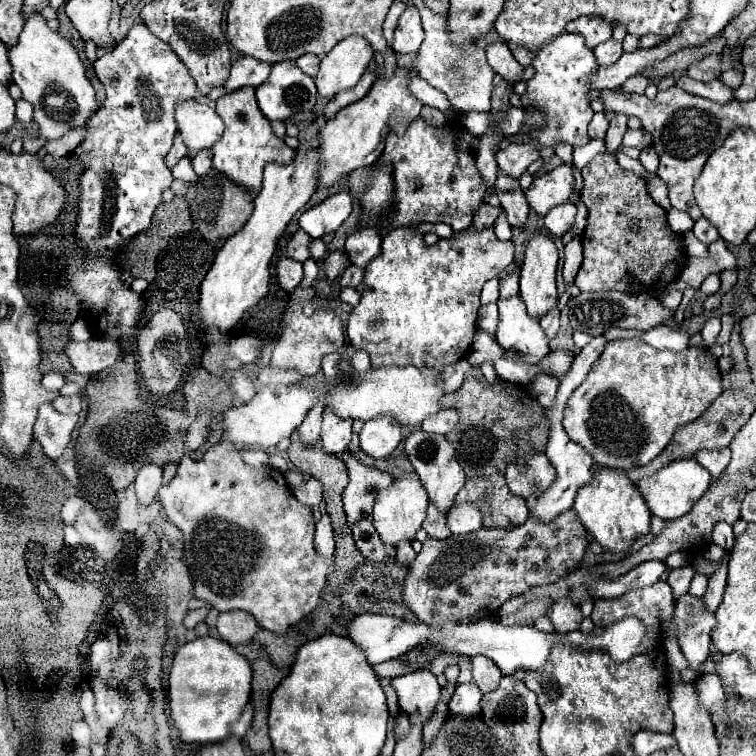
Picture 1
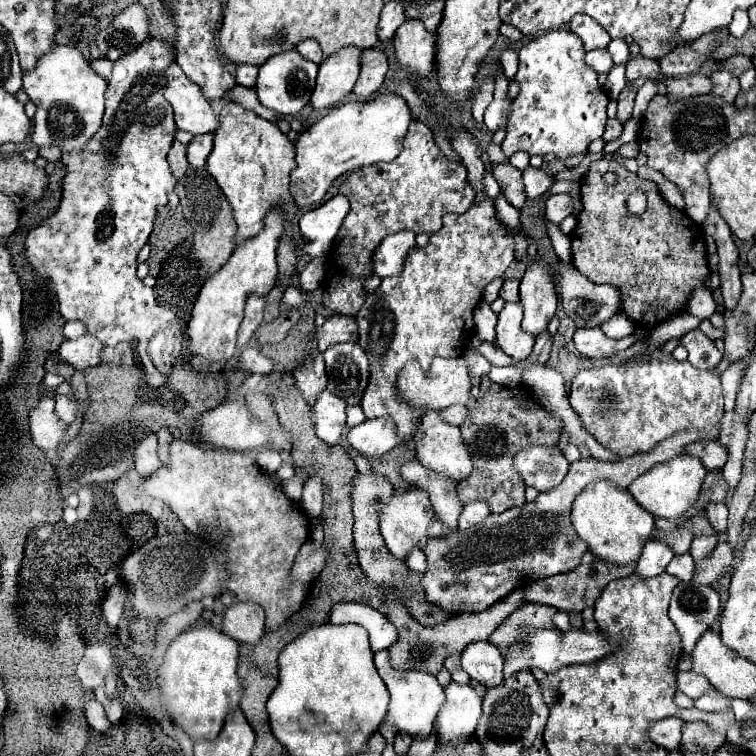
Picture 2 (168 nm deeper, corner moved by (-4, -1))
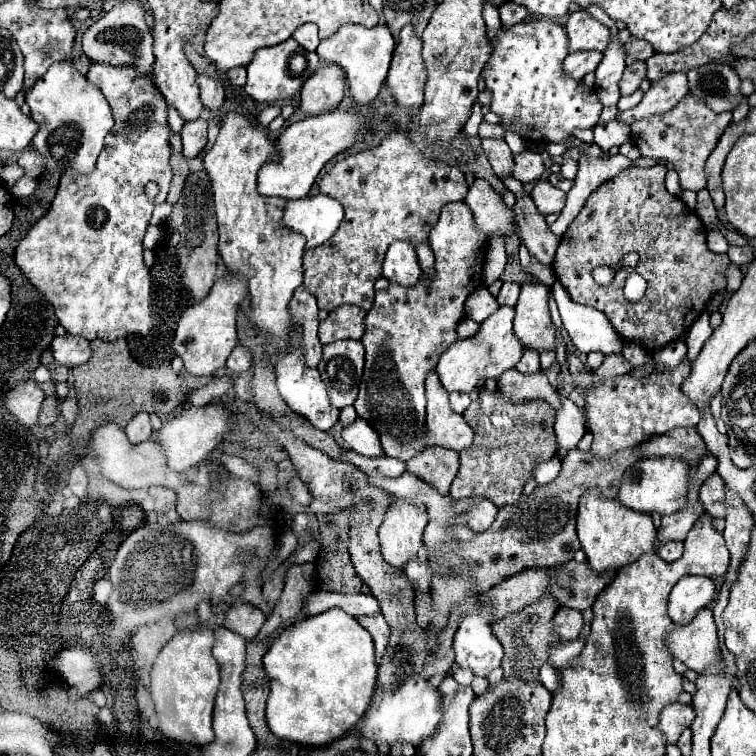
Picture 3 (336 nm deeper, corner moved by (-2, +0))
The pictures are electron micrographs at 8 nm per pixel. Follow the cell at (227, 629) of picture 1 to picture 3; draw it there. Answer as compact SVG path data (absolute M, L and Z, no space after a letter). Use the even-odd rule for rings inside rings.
M246 602L234 604L224 616L224 628L240 634L246 640L256 638L264 622L266 622L266 616L256 606Z

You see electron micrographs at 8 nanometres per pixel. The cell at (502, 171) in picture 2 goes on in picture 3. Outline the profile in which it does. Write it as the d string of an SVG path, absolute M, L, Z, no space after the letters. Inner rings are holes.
M492 138L482 140L482 148L484 148L486 156L488 156L488 162L490 162L494 174L500 180L512 176L514 156L512 156L512 152L510 152L510 148L508 148L508 144L504 140L492 140Z

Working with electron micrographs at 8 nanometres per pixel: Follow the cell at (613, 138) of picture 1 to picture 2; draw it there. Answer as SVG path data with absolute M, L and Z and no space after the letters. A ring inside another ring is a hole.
M626 85L622 89L622 93L618 95L618 119L622 123L626 123L632 117L632 107L634 107L634 97L636 97L636 89Z

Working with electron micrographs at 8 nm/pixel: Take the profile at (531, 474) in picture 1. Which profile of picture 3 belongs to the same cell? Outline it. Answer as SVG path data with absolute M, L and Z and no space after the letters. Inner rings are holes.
M552 456L550 460L542 460L542 462L536 464L536 468L532 472L532 478L538 484L550 484L558 478L558 474L560 474L560 458Z

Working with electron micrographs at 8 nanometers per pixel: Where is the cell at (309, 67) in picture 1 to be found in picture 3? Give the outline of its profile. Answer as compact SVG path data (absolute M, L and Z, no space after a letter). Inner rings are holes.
M304 24L302 28L298 28L298 32L294 32L292 36L304 50L308 52L316 52L320 38L318 38L318 26L316 24Z

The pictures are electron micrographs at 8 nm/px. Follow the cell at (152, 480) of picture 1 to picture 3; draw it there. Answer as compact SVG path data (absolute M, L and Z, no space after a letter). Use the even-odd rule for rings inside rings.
M138 414L134 416L128 426L126 426L126 436L132 444L140 444L140 442L146 442L150 440L152 436L152 426L150 426L150 420L148 420L148 414Z

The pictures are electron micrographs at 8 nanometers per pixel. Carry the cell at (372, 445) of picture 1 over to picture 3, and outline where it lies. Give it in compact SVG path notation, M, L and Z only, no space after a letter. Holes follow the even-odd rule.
M356 418L354 424L346 426L342 430L342 438L344 438L344 442L348 444L350 450L354 450L362 456L368 456L368 458L384 456L376 430L368 422L364 422L362 418Z

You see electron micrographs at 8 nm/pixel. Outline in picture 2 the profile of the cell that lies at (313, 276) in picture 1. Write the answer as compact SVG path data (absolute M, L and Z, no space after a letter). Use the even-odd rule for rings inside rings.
M334 195L320 207L306 211L298 221L300 233L306 239L302 251L312 259L324 257L330 251L332 241L348 211L350 203L344 195Z

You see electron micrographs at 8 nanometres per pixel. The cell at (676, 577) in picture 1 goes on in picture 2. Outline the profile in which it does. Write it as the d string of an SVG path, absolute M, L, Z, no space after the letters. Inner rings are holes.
M684 553L684 555L676 555L668 567L666 567L666 573L678 577L680 581L690 581L692 579L692 573L694 573L694 559L690 553Z

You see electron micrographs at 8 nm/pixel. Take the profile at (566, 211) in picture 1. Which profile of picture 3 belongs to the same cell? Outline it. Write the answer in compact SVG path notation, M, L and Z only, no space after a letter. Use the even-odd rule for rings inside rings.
M538 180L538 184L534 184L534 190L530 196L532 196L538 212L544 216L560 214L566 204L566 194L560 188L552 186L548 180Z

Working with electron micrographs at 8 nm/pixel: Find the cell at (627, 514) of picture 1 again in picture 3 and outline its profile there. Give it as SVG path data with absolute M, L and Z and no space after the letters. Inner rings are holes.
M594 488L584 492L584 496L580 498L576 532L582 544L582 550L586 552L586 560L592 564L596 572L632 564L642 554L652 550L652 542L656 536L656 528L652 524L650 514L634 512L632 508L626 508L618 498L606 498Z

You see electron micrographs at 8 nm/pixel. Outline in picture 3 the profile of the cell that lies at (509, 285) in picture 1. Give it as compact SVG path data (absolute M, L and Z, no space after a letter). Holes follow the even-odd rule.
M504 282L502 288L500 288L500 294L498 294L498 304L508 304L508 306L516 306L518 302L518 292L520 292L520 284L516 282Z

